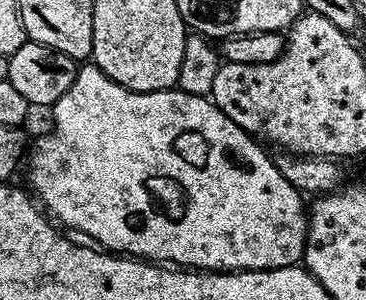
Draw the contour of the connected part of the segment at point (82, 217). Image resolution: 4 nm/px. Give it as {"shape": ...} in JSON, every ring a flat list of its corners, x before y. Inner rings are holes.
{"shape":[[81,65,78,66,77,76,71,89,67,89,67,93,63,93,63,97,59,97,59,101,53,104,51,114,53,114,53,128,50,129,49,135,43,136,34,147,32,144,31,154,27,159,29,179,34,187,32,190,36,198,54,216,55,214,69,215,70,225,78,227,83,234,90,235,94,239,92,242,100,245,106,252,210,273,236,273,243,270,274,271,280,267,292,267,304,260,307,207,306,204,301,204,302,192,288,183,272,158,269,160,265,156,266,148,248,131,244,131,242,127,235,125,235,121,227,118,215,106,212,98,192,96,191,93,180,89,128,91,126,87,120,87,118,83,107,78,95,65]]}

